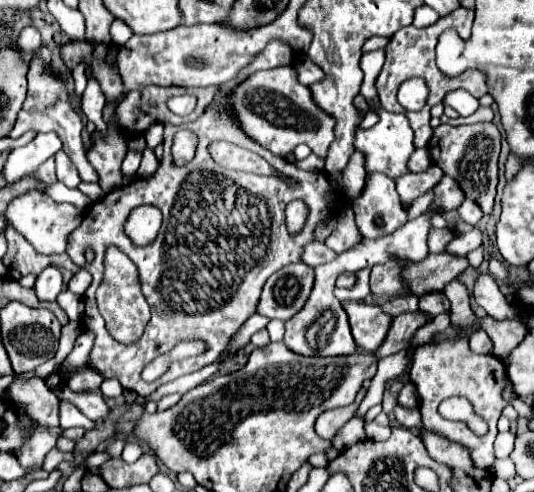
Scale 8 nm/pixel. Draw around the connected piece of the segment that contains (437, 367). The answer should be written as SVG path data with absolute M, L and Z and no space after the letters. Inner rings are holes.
M463 336L463 338L445 338L445 340L437 342L437 344L433 344L433 352L413 352L413 364L411 364L409 374L411 374L413 386L417 388L419 400L421 400L419 410L421 410L423 426L425 426L427 430L435 430L435 432L439 432L439 434L445 434L445 436L447 436L449 440L453 440L453 442L459 442L459 444L467 446L467 448L471 450L471 458L473 458L473 464L475 464L475 466L479 466L479 468L491 468L493 462L495 462L493 440L495 440L495 436L497 436L497 420L499 420L499 416L501 416L501 410L503 410L507 404L511 404L511 400L505 400L501 394L503 394L503 390L509 390L513 396L517 396L515 390L513 390L511 380L507 378L505 364L503 364L499 358L495 358L495 356L481 356L481 354L475 354L475 352L469 348L469 338ZM451 396L463 396L463 398L467 398L467 400L471 402L475 414L479 414L481 418L487 420L489 432L487 432L485 436L473 434L465 422L445 420L445 418L437 412L439 404L441 404L445 398L451 398Z

